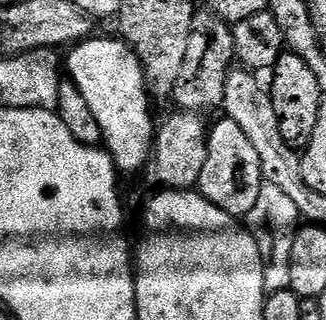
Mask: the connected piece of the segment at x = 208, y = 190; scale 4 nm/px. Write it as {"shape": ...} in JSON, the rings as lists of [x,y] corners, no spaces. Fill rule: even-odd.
{"shape":[[[220,119],[216,126],[213,124],[208,130],[206,164],[202,166],[198,186],[200,196],[214,203],[214,207],[229,213],[231,217],[244,219],[258,202],[259,192],[265,184],[262,167],[258,163],[258,155],[250,139],[246,139],[242,127],[238,127],[238,123],[227,119]]]}

